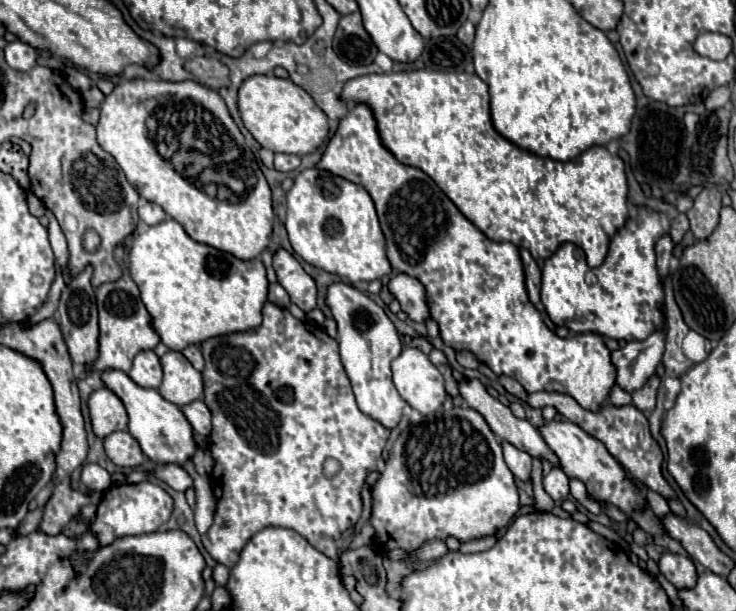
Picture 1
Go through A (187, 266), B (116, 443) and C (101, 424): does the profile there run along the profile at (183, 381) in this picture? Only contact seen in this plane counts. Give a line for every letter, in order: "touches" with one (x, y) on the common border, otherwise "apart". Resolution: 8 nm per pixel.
A: touches (173, 350)
B: apart
C: apart

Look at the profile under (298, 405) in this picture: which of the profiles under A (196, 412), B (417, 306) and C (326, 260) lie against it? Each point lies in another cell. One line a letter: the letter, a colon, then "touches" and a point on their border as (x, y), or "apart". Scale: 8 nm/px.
A: touches (211, 416)
B: apart
C: apart

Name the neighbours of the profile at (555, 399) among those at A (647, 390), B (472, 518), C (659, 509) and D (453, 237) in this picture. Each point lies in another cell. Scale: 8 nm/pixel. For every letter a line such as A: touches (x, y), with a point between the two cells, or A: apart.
A: touches (638, 409)
B: apart
C: touches (657, 493)
D: touches (551, 391)

